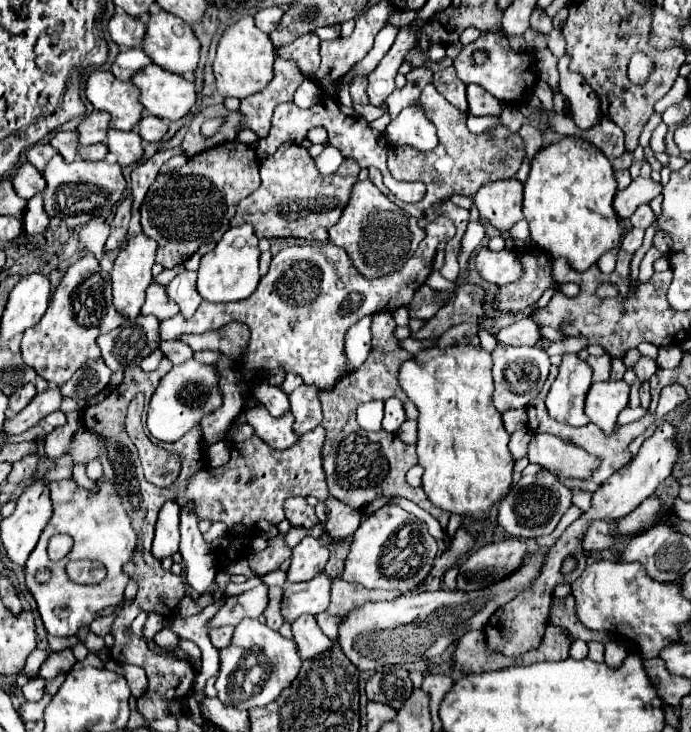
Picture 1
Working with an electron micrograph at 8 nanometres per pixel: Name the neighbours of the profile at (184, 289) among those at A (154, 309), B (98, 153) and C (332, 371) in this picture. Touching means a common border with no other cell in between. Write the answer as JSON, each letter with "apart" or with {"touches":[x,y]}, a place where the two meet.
{"A":{"touches":[171,299]},"B":"apart","C":{"touches":[194,312]}}

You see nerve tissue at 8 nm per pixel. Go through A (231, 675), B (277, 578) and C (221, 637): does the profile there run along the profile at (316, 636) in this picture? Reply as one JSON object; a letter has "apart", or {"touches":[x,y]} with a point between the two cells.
{"A":{"touches":[296,648]},"B":"apart","C":"apart"}

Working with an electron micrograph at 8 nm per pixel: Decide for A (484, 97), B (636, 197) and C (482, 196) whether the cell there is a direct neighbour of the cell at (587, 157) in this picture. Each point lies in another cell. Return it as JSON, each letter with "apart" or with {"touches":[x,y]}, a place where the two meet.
{"A":"apart","B":{"touches":[613,207]},"C":{"touches":[521,201]}}

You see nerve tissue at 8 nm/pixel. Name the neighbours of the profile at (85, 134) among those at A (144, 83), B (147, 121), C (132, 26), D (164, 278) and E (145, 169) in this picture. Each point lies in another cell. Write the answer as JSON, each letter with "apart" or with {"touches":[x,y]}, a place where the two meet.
{"A":"apart","B":"apart","C":"apart","D":"apart","E":"apart"}

